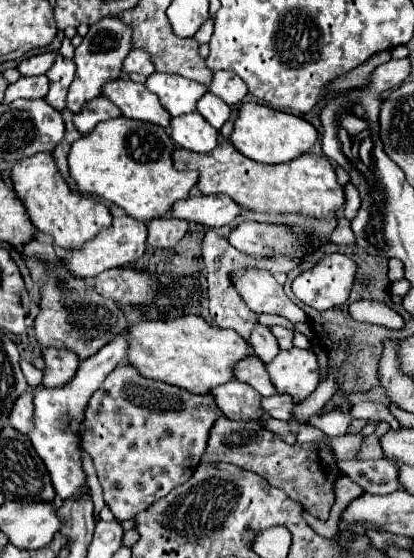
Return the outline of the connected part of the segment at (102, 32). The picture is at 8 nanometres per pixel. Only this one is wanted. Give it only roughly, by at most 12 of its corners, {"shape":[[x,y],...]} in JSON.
{"shape":[[119,17],[89,27],[75,49],[67,109],[121,77],[131,27]]}

